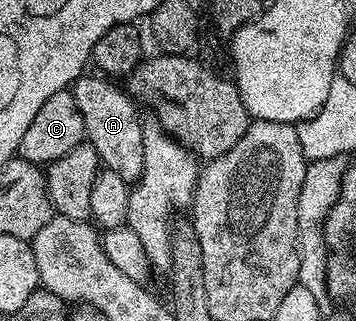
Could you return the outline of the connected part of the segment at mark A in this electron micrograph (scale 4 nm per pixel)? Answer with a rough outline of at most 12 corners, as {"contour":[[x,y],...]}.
{"contour":[[85,74],[70,91],[101,165],[133,184],[143,123],[117,83]]}

